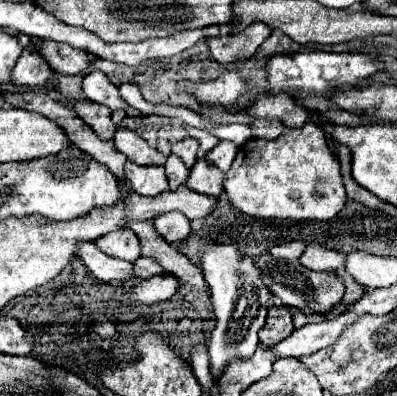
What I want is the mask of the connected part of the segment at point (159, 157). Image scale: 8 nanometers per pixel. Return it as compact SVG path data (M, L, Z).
M117 129L115 147L117 151L125 153L129 161L139 165L163 165L167 161L165 153L153 149L145 139L141 139L135 131L129 129Z

